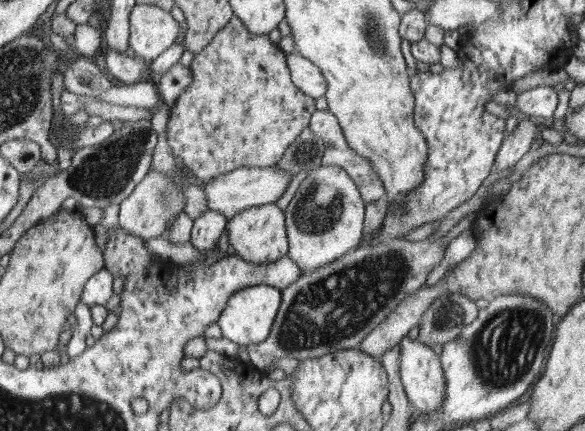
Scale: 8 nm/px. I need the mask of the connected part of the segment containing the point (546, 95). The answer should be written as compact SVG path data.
M549 86L530 89L517 96L517 107L528 118L551 121L558 105L558 93Z

